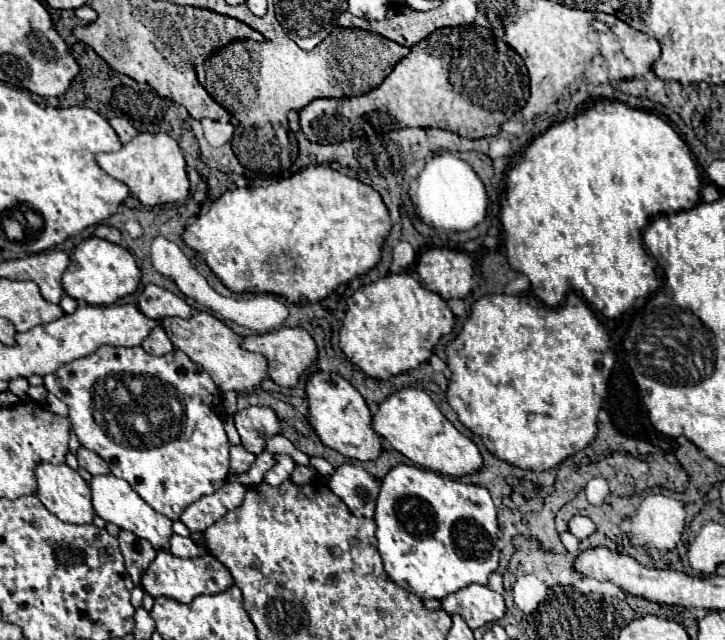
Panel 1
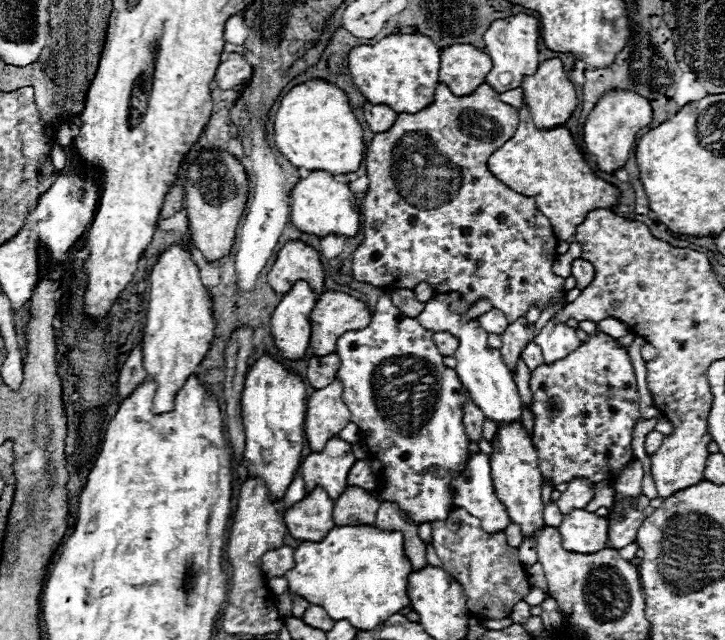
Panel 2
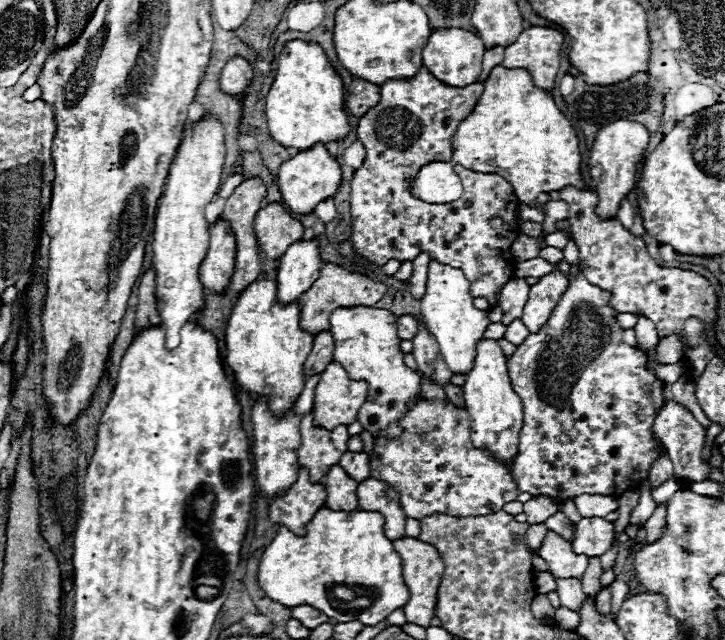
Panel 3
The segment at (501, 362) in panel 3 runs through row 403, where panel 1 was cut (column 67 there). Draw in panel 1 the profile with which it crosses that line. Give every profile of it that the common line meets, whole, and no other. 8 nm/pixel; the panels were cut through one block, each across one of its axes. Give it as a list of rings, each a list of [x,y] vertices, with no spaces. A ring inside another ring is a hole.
[[[42,462],[36,466],[34,474],[36,474],[36,482],[38,482],[38,488],[34,494],[46,506],[46,510],[50,510],[54,516],[58,516],[60,520],[70,522],[70,524],[90,524],[92,522],[94,508],[90,502],[90,488],[76,470],[72,470],[68,464]]]

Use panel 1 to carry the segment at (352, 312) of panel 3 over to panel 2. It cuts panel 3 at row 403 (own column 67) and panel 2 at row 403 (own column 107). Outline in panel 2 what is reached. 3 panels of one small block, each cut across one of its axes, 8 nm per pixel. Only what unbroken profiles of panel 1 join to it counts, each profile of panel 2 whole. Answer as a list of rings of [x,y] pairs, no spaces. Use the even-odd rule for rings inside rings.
[[[388,294],[380,296],[372,322],[362,330],[350,330],[338,338],[336,354],[340,356],[338,378],[342,380],[342,400],[352,412],[352,422],[360,428],[360,438],[366,440],[370,454],[382,462],[384,488],[380,500],[398,502],[416,524],[444,520],[454,508],[448,480],[450,470],[458,472],[466,466],[468,436],[462,424],[462,404],[466,388],[460,384],[458,374],[446,368],[442,354],[432,342],[432,330],[420,326],[416,318],[402,314]]]

